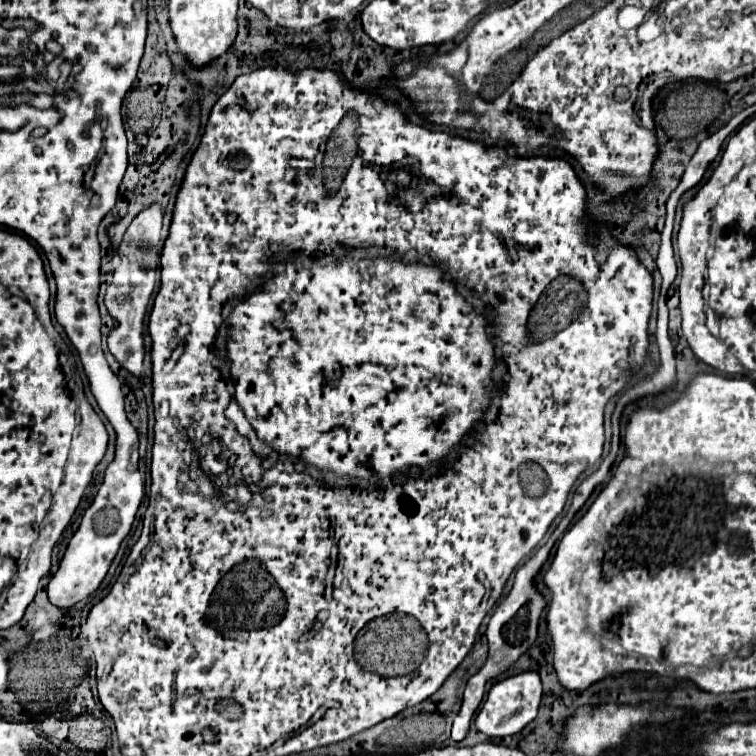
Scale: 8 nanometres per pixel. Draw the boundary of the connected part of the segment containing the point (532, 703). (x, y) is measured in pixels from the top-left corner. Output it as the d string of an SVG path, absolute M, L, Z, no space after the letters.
M528 671L528 673L508 677L490 689L490 693L476 717L476 727L478 727L478 731L482 731L488 737L516 735L538 715L540 699L542 699L542 683L540 683L538 673Z

